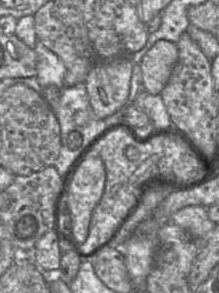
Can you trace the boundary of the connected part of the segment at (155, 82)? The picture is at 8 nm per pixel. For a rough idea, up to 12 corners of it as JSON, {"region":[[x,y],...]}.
{"region":[[156,41],[139,64],[143,89],[160,95],[177,60]]}

